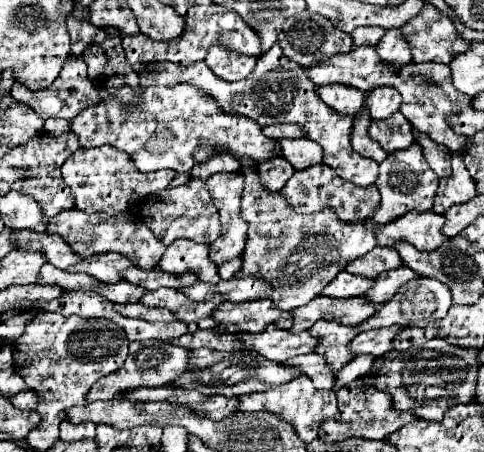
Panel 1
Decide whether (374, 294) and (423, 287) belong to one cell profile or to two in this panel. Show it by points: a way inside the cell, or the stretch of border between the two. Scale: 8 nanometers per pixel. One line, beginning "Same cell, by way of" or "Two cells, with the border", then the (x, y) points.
Two cells, with the border (380, 304), (390, 301), (407, 281), (418, 279), (420, 276)

